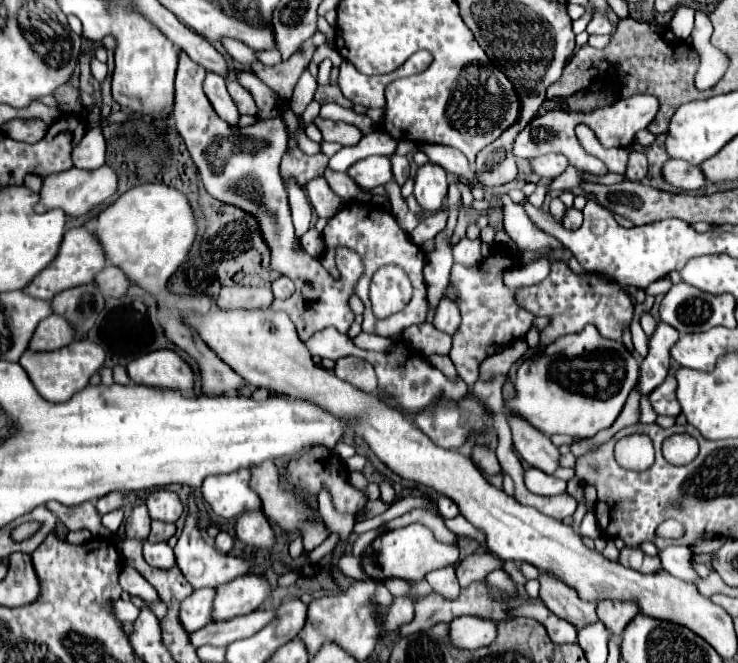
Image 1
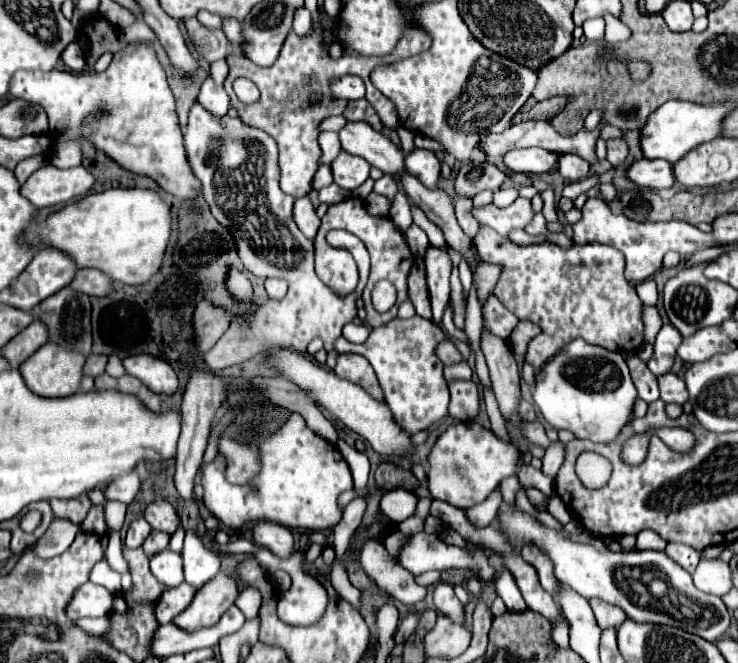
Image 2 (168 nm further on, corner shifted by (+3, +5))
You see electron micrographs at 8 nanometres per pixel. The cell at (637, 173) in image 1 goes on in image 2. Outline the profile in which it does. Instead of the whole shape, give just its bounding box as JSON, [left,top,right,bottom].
[608,138,628,168]

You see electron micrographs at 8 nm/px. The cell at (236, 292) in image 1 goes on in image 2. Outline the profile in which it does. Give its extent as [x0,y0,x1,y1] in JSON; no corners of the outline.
[194,298,234,352]

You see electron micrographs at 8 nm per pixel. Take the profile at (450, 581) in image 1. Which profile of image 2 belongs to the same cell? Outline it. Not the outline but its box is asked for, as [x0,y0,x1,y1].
[434,582,464,622]

